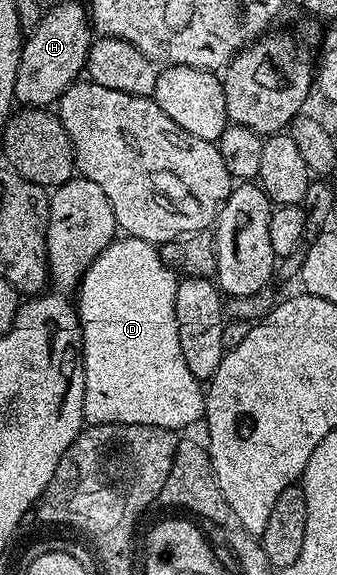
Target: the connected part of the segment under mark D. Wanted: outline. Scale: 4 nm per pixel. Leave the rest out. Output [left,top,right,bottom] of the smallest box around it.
[77,236,205,431]

